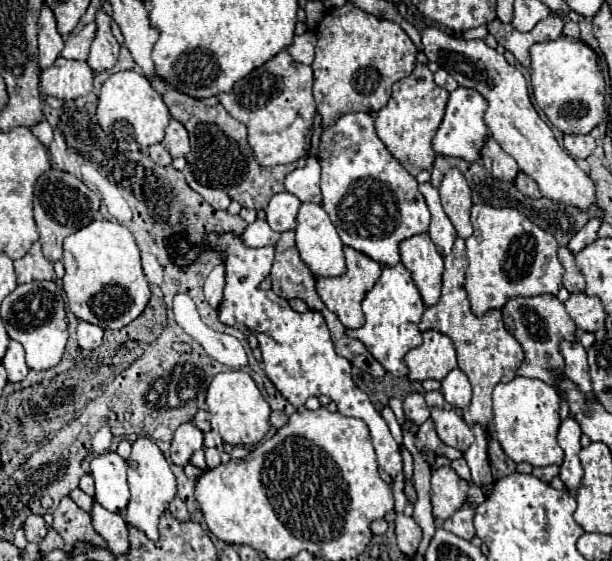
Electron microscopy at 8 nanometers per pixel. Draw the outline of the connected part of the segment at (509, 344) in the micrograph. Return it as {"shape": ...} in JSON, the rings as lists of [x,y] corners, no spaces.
{"shape":[[[456,239],[452,247],[452,255],[444,257],[444,285],[442,285],[442,297],[436,305],[428,307],[424,311],[424,317],[420,321],[420,331],[434,329],[438,333],[444,333],[452,339],[458,355],[458,369],[466,373],[466,377],[472,383],[472,403],[462,411],[462,419],[472,427],[474,423],[482,425],[486,431],[486,439],[492,433],[494,417],[492,417],[492,389],[498,383],[508,383],[516,377],[518,367],[524,361],[524,351],[520,343],[506,331],[502,323],[502,313],[498,309],[488,311],[488,315],[476,317],[470,311],[468,295],[464,289],[464,275],[466,275],[466,253],[464,253],[464,239]]]}

